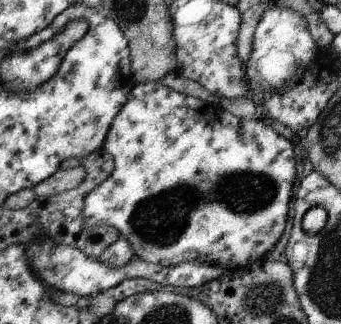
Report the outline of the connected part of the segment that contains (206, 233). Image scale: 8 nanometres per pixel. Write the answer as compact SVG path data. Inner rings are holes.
M147 81L141 84L135 83L130 94L130 100L123 107L122 112L115 117L111 123L110 133L106 137L104 147L109 150L114 158L114 172L103 181L102 185L97 185L93 193L87 195L85 201L85 221L89 225L109 225L119 230L122 237L125 237L133 250L135 257L143 259L145 262L160 265L177 265L181 261L207 261L215 265L227 265L231 268L243 268L261 260L265 253L269 253L276 247L285 227L287 227L287 217L289 217L289 201L293 195L293 185L297 179L297 161L295 161L295 151L293 145L279 135L271 123L265 118L259 119L239 119L222 108L211 103L205 103L192 96L178 93L162 85L162 81Z

